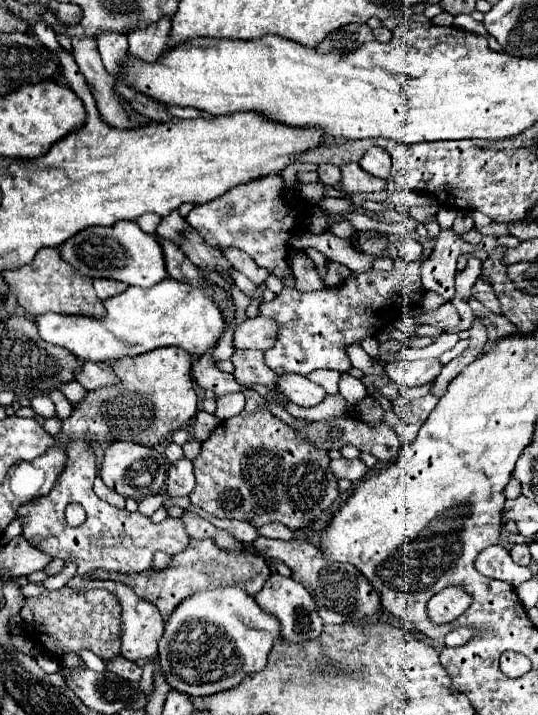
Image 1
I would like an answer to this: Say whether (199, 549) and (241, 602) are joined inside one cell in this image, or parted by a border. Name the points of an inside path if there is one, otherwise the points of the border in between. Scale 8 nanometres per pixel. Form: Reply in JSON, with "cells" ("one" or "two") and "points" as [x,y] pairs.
{"cells":"two","points":[[165,623],[169,620],[169,615],[172,615],[172,612],[186,598],[200,592],[216,589],[217,587],[237,586],[254,597]]}

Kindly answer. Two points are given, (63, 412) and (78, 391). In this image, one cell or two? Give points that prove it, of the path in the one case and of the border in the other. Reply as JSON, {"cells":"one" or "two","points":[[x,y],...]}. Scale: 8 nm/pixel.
{"cells":"two","points":[[59,390],[61,391],[61,393],[64,393],[64,396],[66,398],[68,398],[73,408]]}

